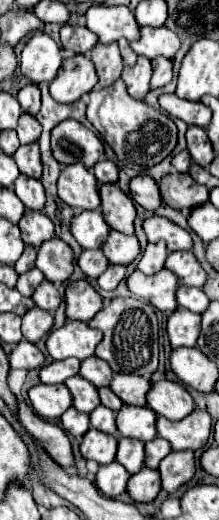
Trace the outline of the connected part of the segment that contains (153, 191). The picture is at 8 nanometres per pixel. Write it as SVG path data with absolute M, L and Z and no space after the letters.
M136 175L130 181L130 197L138 205L142 205L144 209L150 209L150 211L156 211L160 207L160 203L162 203L158 185L150 175Z

